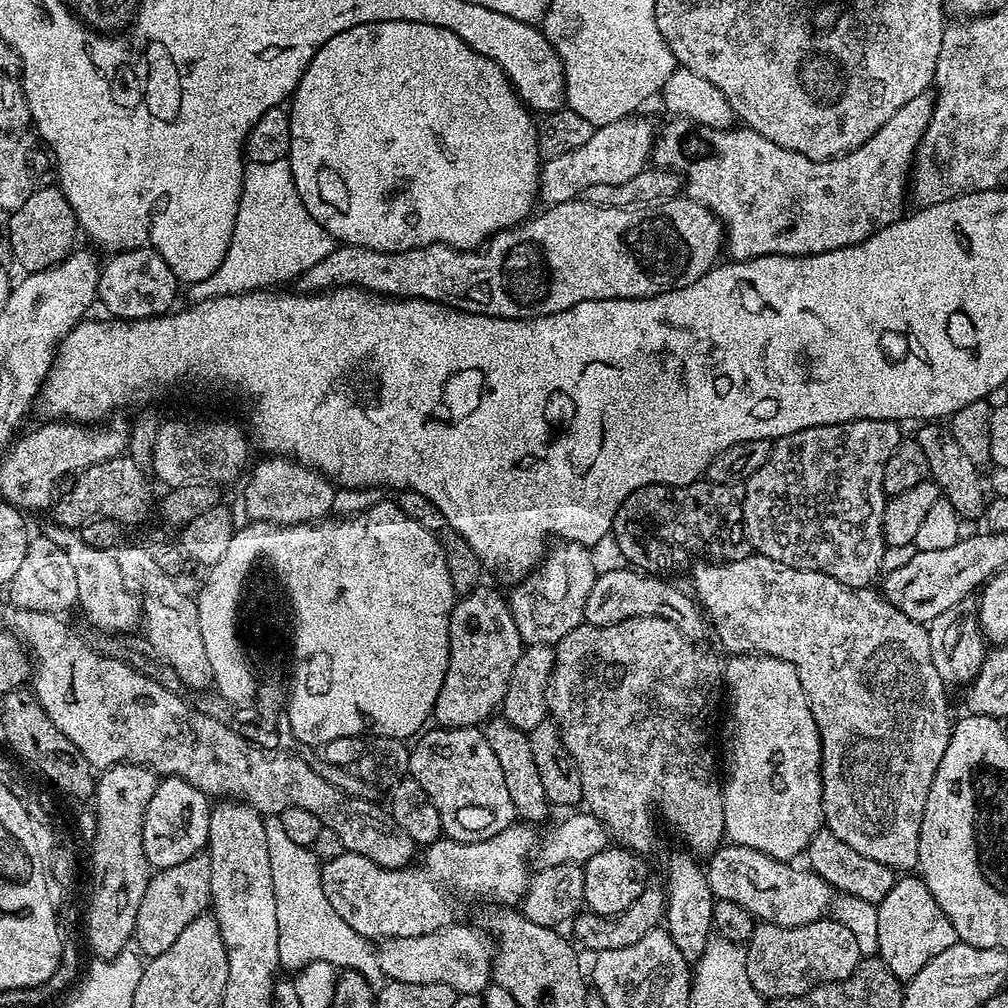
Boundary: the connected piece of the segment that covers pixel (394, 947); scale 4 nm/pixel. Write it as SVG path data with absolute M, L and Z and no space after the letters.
M453 922L447 928L422 934L414 938L381 939L378 944L380 965L388 980L410 982L411 984L445 984L458 994L480 994L488 987L492 975L494 944L487 933L478 932L468 924Z

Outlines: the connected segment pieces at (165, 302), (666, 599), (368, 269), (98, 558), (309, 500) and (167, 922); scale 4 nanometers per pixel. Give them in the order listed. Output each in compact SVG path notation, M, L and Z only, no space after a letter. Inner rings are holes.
M132 248L128 252L117 252L107 257L108 261L103 261L98 278L98 290L96 299L102 305L109 317L118 320L145 320L151 316L162 316L173 311L176 300L176 288L178 281L174 270L166 266L166 262L153 248Z
M629 567L601 572L597 575L594 586L590 588L590 598L586 598L584 623L594 626L610 626L626 618L639 616L657 616L680 628L680 633L689 638L697 638L706 632L706 620L698 607L697 601L687 591L667 584L667 579L654 574L645 574Z
M680 194L677 200L660 200L650 204L641 204L630 208L607 208L606 206L594 206L582 198L567 200L561 204L553 204L545 207L545 212L537 211L528 217L523 224L517 224L515 228L501 228L496 235L475 250L461 250L452 248L448 244L428 244L425 248L411 248L401 252L379 252L369 248L355 248L353 244L337 246L328 257L318 266L310 266L310 270L300 273L298 284L304 290L327 290L333 286L355 286L366 288L370 292L378 292L381 296L389 298L418 298L419 300L433 300L439 304L448 304L463 312L474 314L486 314L498 318L510 318L519 320L534 316L549 316L551 312L565 312L578 302L590 302L591 300L641 300L647 296L657 296L663 292L669 292L682 286L690 286L690 282L698 282L717 263L716 255L722 252L722 245L726 237L719 218L711 212L705 204L696 200L688 199L687 195Z
M49 522L42 528L42 534L50 538L57 546L62 546L66 550L66 558L74 562L74 576L78 578L78 598L76 599L79 611L84 611L84 616L100 632L132 632L141 627L142 613L140 611L140 598L126 588L122 580L122 573L118 568L118 562L112 552L97 550L94 546L86 546L82 542L79 531L74 528L67 528L55 522Z
M276 454L271 458L264 458L264 461L252 473L250 472L247 473L248 481L244 484L244 496L242 496L249 521L261 524L315 524L325 519L332 511L337 485L327 476L317 472L315 468Z
M207 854L191 856L186 862L178 862L178 866L159 869L155 874L149 875L146 894L142 894L142 902L138 906L138 918L136 919L136 934L134 944L145 957L151 958L162 954L162 950L170 950L171 944L194 922L194 918L205 915L209 911L212 898L210 886L210 858Z

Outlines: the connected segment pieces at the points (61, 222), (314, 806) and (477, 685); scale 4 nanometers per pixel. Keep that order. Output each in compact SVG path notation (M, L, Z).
M58 186L52 188L37 187L26 198L23 206L7 217L8 244L12 247L12 256L24 267L25 273L41 272L58 262L62 262L77 247L78 225L76 212L66 200L66 194Z
M17 607L11 611L12 617L6 621L7 627L23 638L31 649L30 656L34 661L30 677L32 691L42 710L46 710L50 722L62 734L66 734L66 738L70 738L78 750L82 750L86 762L90 762L93 769L103 770L116 764L141 764L161 778L182 778L209 798L228 797L249 804L265 817L277 815L290 806L302 806L302 810L310 810L310 814L317 816L323 827L334 830L334 834L342 838L342 846L347 851L362 854L362 858L370 858L370 862L383 868L407 868L413 863L415 856L412 855L418 852L418 846L410 834L406 834L406 830L394 822L387 807L379 808L379 803L348 797L287 750L266 750L242 738L242 734L234 734L234 730L202 714L166 685L151 680L144 672L135 672L126 661L103 656L88 648L87 642L57 613Z
M487 586L463 593L450 614L450 658L446 666L446 678L442 678L442 690L438 690L435 723L442 728L475 728L483 725L501 707L508 679L510 674L514 674L514 666L518 666L521 651L518 626L508 608L505 593L495 592Z

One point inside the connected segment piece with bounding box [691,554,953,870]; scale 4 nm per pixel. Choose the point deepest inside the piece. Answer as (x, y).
(881, 710)

